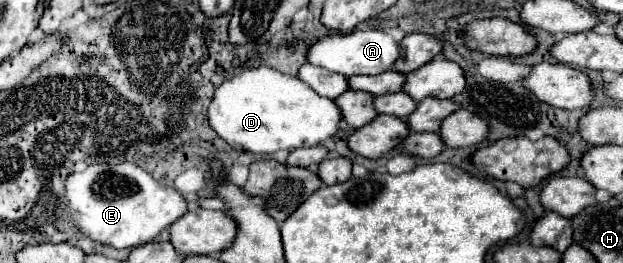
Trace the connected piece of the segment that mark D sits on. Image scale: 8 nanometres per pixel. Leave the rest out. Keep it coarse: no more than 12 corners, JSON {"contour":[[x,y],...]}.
{"contour":[[270,67],[226,79],[210,127],[234,149],[314,147],[332,99]]}

